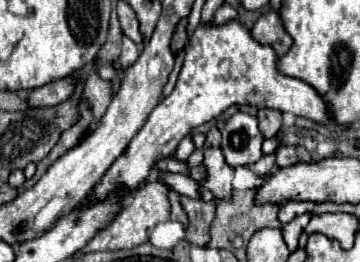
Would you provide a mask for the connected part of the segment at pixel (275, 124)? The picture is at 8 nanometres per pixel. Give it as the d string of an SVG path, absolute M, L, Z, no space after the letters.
M263 108L263 110L259 110L257 120L259 120L259 130L263 132L265 138L275 138L277 136L277 132L281 128L281 112Z

